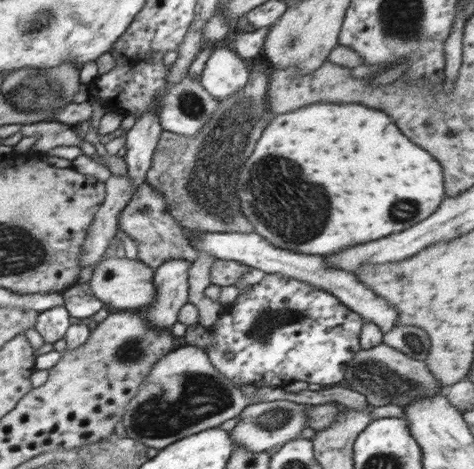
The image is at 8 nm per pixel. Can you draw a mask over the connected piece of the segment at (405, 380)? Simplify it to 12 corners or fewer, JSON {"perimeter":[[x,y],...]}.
{"perimeter":[[384,342],[353,353],[341,386],[403,407],[443,389]]}

